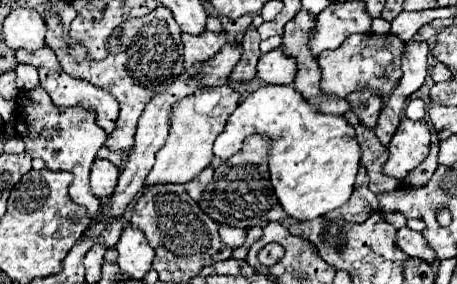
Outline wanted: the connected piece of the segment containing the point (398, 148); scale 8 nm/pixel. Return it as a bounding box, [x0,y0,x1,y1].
[383,118,431,180]

